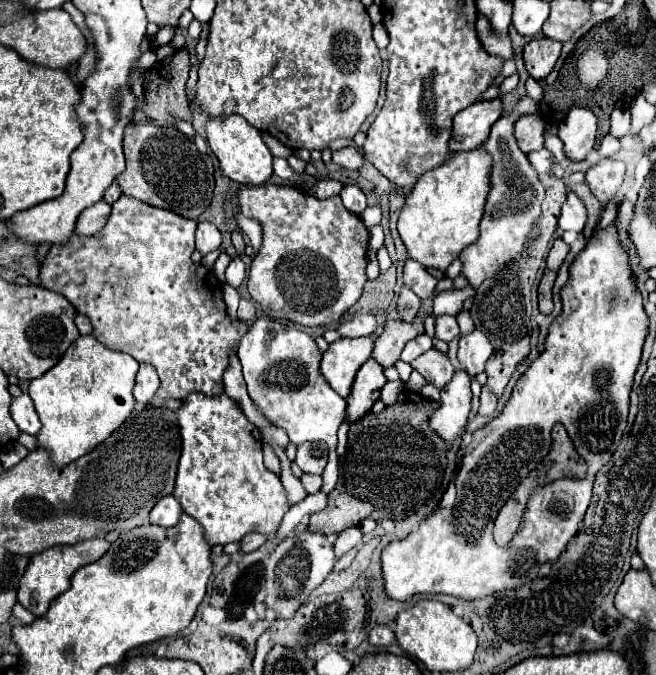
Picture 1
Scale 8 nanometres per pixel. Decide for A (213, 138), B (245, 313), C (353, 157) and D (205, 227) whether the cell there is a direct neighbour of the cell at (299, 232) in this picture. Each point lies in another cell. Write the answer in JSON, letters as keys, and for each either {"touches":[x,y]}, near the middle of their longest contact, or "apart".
{"A":{"touches":[257,185]},"B":{"touches":[254,302]},"C":"apart","D":"apart"}

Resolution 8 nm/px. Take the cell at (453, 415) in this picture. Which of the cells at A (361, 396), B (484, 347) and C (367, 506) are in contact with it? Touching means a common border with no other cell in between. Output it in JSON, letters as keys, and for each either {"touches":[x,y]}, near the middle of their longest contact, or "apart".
{"A":"apart","B":{"touches":[467,372]},"C":{"touches":[435,430]}}

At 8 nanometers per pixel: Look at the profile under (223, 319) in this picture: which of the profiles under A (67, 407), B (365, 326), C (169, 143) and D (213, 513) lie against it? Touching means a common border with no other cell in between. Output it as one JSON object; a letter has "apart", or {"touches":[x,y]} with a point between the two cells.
{"A":{"touches":[114,349]},"B":"apart","C":{"touches":[159,207]},"D":{"touches":[202,394]}}

